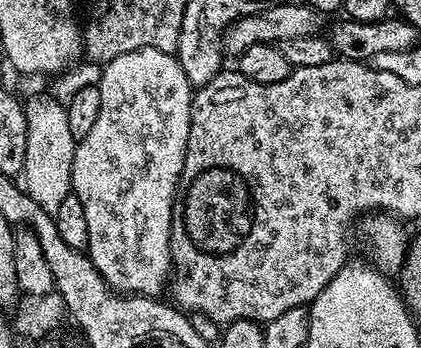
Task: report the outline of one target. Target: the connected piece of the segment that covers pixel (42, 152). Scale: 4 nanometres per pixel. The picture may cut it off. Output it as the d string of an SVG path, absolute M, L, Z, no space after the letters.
M33 96L24 101L27 114L27 162L23 173L23 187L26 194L35 198L47 214L56 217L63 198L73 191L71 170L75 162L78 140L71 134L67 123L67 110L62 101L53 96Z

